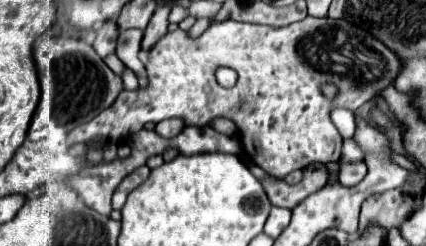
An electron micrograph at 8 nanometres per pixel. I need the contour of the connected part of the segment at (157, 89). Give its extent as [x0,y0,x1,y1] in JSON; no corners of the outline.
[70,17,404,179]

